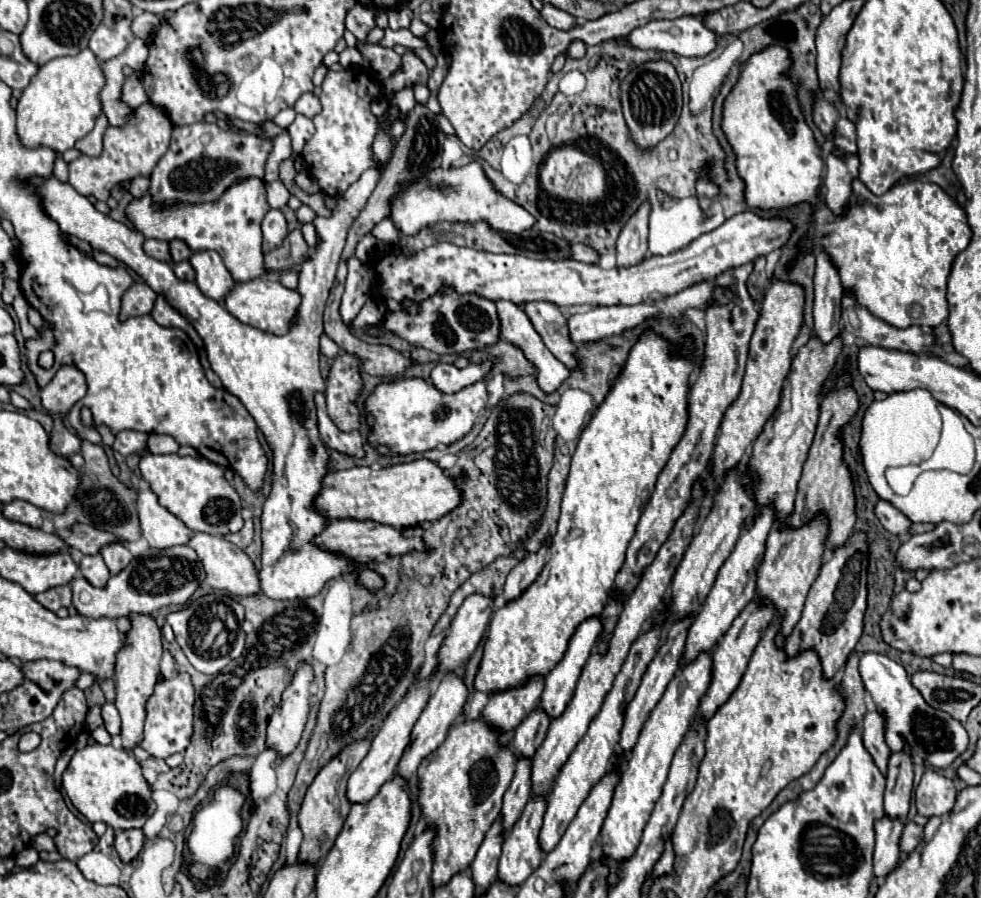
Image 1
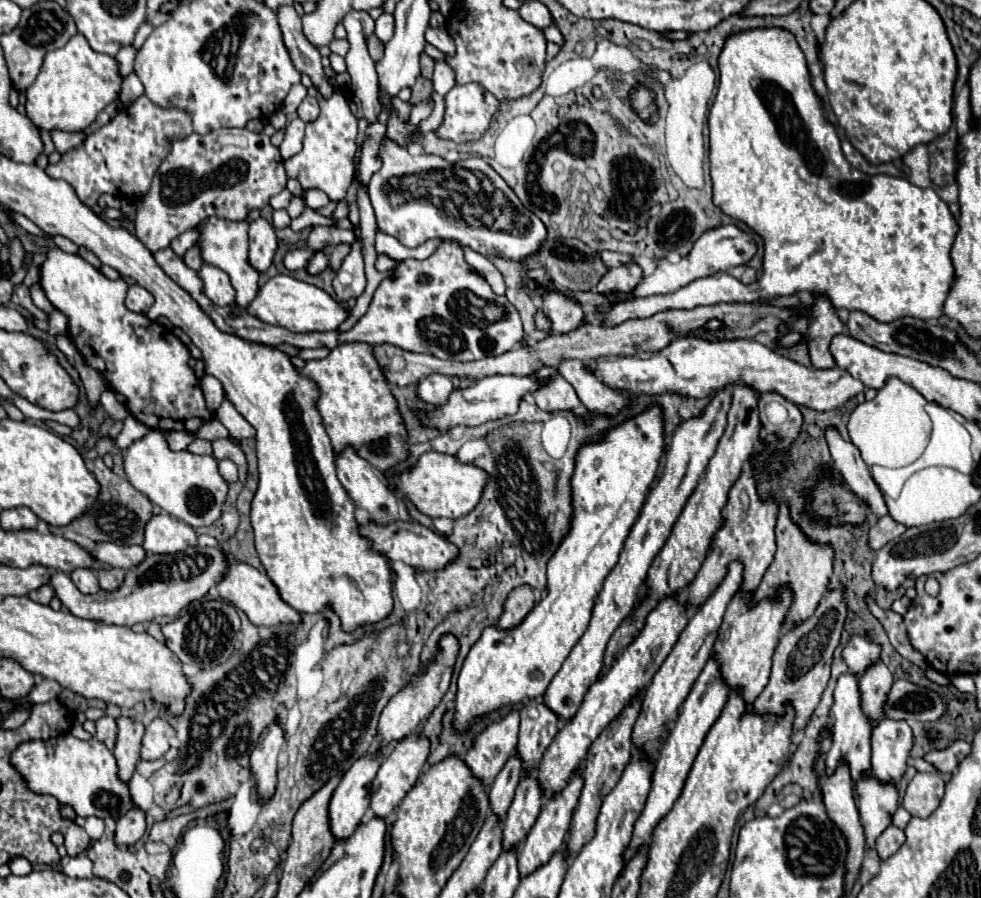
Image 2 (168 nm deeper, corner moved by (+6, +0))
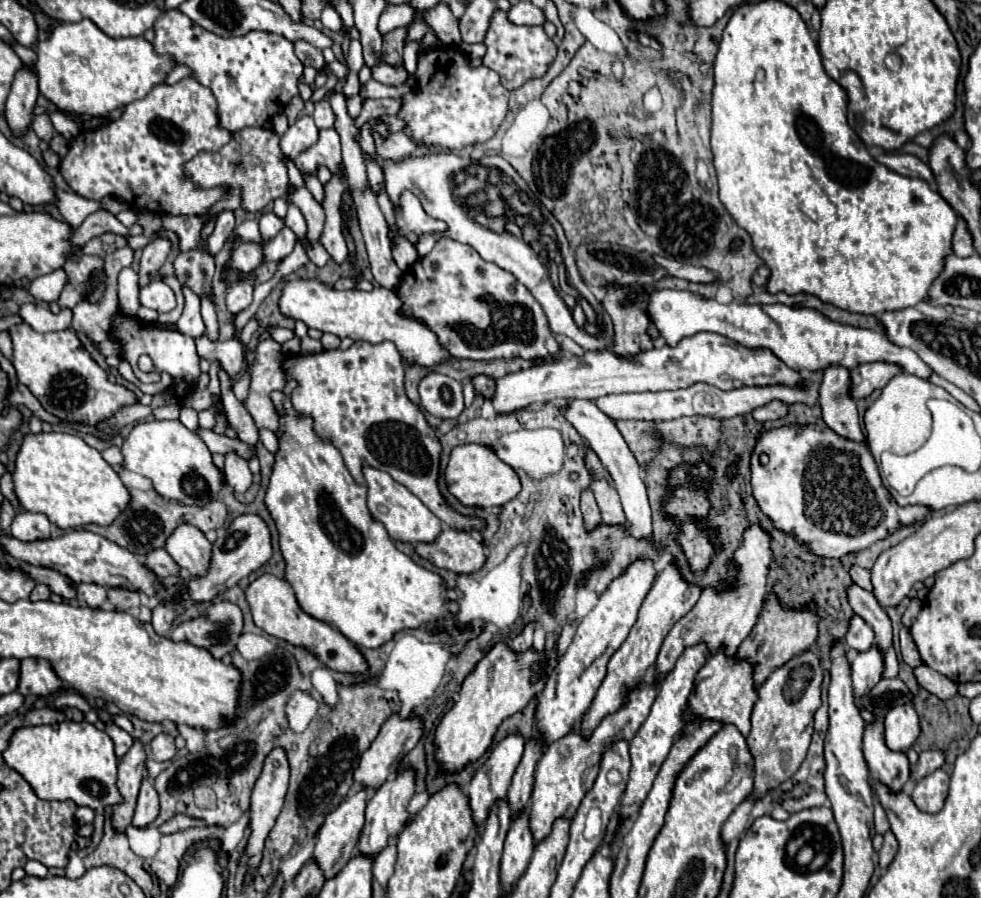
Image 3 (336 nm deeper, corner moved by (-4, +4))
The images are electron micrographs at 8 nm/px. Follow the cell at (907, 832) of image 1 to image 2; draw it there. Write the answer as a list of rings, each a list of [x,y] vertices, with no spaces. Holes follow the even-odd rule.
[[[889,825],[889,827],[877,837],[875,849],[877,849],[877,853],[879,853],[881,859],[887,859],[887,857],[891,857],[903,843],[905,843],[905,833],[903,833],[899,827]]]

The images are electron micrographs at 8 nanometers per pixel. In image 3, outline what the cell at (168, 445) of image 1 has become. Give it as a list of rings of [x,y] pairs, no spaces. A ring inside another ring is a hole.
[[[199,427],[199,429],[197,429],[197,435],[203,439],[203,443],[209,447],[211,453],[223,453],[223,455],[225,455],[225,453],[229,453],[229,451],[237,451],[243,459],[249,459],[249,457],[255,455],[255,447],[249,449],[243,441],[239,441],[239,439],[229,439],[229,437],[219,435],[219,433],[211,431],[211,429]]]

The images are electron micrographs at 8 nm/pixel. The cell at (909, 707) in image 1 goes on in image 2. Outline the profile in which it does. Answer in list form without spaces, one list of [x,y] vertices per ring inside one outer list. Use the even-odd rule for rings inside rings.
[[[853,635],[849,637],[847,645],[843,647],[843,659],[849,665],[851,671],[855,671],[857,675],[863,675],[865,669],[877,661],[881,653],[881,647],[875,643],[869,643],[865,637]]]

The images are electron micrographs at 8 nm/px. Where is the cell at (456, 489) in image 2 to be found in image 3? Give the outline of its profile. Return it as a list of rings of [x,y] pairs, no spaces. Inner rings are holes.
[[[475,443],[455,447],[451,451],[451,457],[445,469],[445,483],[449,493],[465,507],[501,507],[521,491],[517,473],[507,463],[503,463],[493,453],[491,447],[475,445]]]

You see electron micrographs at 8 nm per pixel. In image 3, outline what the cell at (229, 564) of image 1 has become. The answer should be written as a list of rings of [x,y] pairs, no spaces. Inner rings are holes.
[[[263,573],[261,577],[257,577],[255,581],[251,581],[247,585],[245,599],[251,607],[255,625],[261,627],[265,633],[281,637],[293,645],[303,645],[303,647],[311,649],[329,669],[347,671],[347,673],[363,673],[367,669],[363,655],[357,651],[357,647],[351,641],[347,641],[343,637],[343,633],[333,629],[329,623],[323,623],[323,621],[307,615],[299,607],[293,587],[285,579],[279,579],[271,573]]]

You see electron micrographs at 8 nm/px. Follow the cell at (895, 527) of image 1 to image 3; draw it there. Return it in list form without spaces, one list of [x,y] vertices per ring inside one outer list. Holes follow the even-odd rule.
[[[829,365],[823,371],[823,381],[819,385],[819,403],[823,409],[823,421],[829,429],[849,441],[865,443],[855,401],[849,397],[849,369]]]

